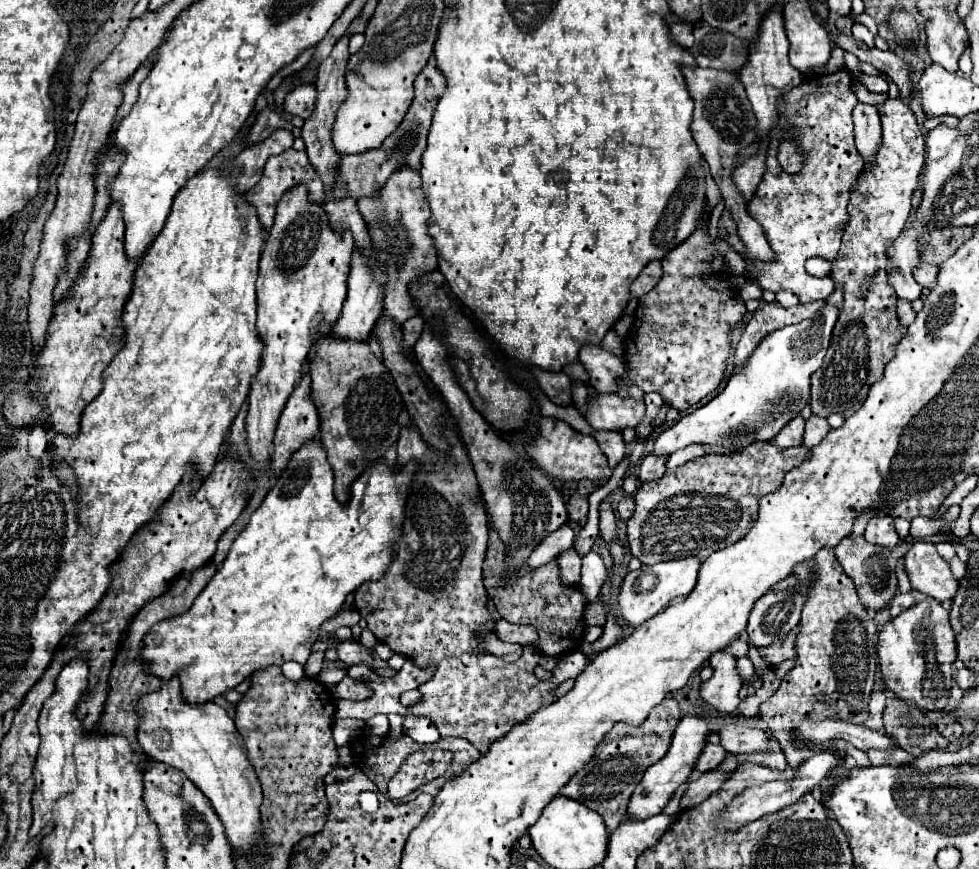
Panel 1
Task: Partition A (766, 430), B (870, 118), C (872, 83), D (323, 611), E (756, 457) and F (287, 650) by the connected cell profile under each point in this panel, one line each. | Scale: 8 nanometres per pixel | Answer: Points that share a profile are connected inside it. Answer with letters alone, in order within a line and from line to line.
A
B
C
D F
E

